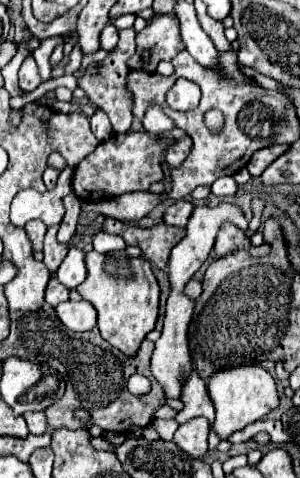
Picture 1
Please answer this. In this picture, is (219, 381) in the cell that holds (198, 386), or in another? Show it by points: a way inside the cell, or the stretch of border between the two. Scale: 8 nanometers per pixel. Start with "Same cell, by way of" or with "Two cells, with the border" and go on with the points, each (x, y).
Two cells, with the border (206, 381), (208, 396), (210, 396), (210, 400), (212, 400), (215, 408), (213, 427), (220, 435), (220, 438), (223, 439)

